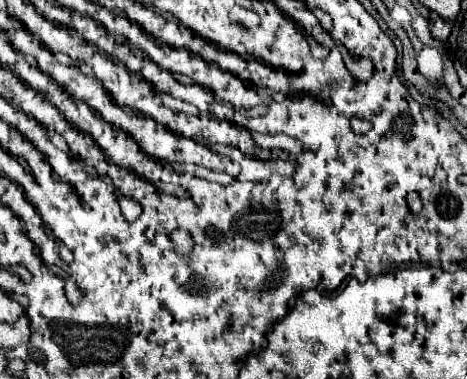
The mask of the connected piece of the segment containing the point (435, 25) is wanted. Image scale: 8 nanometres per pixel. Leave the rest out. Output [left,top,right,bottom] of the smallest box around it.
[431,17,451,41]

